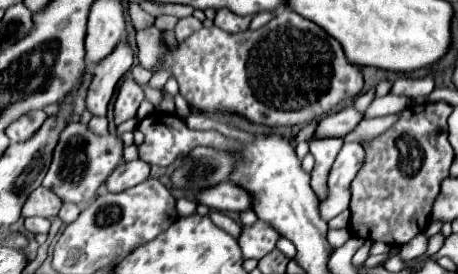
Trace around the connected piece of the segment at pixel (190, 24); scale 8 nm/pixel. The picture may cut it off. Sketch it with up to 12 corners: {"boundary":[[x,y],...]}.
{"boundary":[[194,16],[180,18],[174,32],[184,42],[202,28]]}

